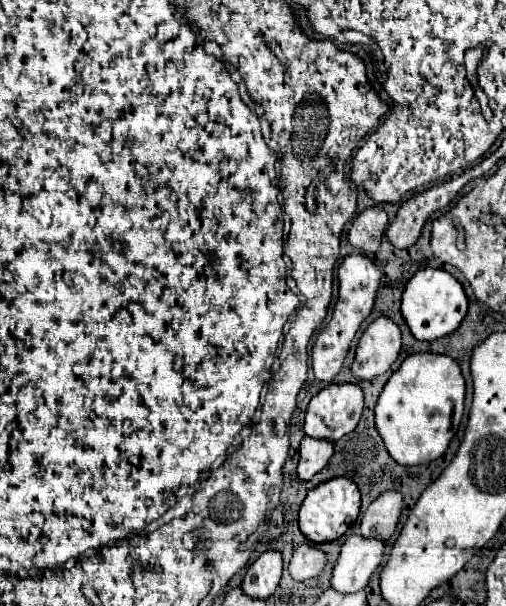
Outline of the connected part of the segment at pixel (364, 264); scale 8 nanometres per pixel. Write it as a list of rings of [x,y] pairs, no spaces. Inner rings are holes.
[[[351,253],[341,261],[337,277],[339,277],[339,299],[337,299],[337,305],[333,309],[333,319],[319,333],[317,343],[313,347],[315,377],[319,381],[327,381],[327,383],[333,381],[333,377],[343,367],[343,359],[349,351],[349,343],[353,341],[359,325],[369,317],[369,313],[373,309],[375,295],[377,295],[379,281],[381,281],[381,271],[377,269],[377,265],[365,253]]]

